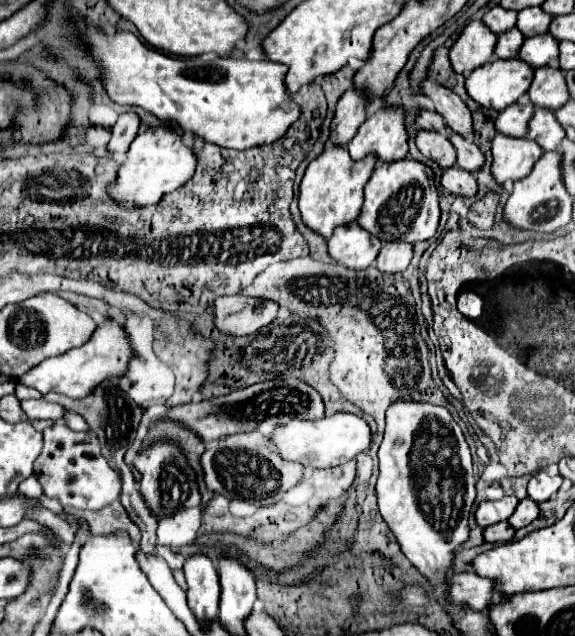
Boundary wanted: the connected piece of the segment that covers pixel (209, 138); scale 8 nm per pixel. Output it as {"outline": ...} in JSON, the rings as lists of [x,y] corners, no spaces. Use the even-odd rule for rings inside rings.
{"outline":[[[98,30],[88,32],[88,44],[92,46],[92,56],[104,68],[104,82],[108,96],[122,104],[122,106],[140,106],[162,120],[176,120],[176,124],[194,134],[204,138],[206,142],[232,148],[232,150],[250,150],[264,144],[274,144],[280,140],[286,130],[300,118],[300,106],[292,100],[286,88],[286,72],[288,68],[280,62],[272,60],[242,60],[242,58],[216,58],[208,60],[204,56],[196,58],[178,58],[168,56],[152,46],[144,44],[138,36],[130,32],[116,32],[104,34]]]}

